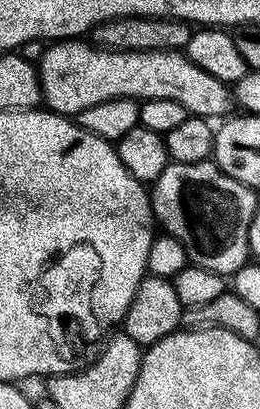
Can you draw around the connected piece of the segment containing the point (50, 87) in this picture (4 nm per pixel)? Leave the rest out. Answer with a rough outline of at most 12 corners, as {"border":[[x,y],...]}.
{"border":[[58,39],[39,58],[48,110],[112,99],[230,114],[230,88],[181,51]]}

